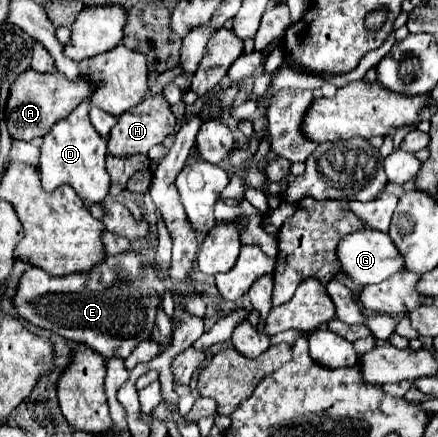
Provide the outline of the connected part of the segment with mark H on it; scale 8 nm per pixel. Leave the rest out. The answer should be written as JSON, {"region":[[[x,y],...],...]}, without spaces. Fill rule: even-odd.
{"region":[[[147,94],[143,98],[143,102],[139,102],[137,106],[133,106],[125,114],[121,114],[121,118],[117,120],[117,124],[113,126],[113,130],[109,134],[107,150],[115,156],[147,154],[155,144],[161,144],[175,130],[175,124],[177,124],[177,118],[175,118],[171,106],[163,100],[163,96]]]}

